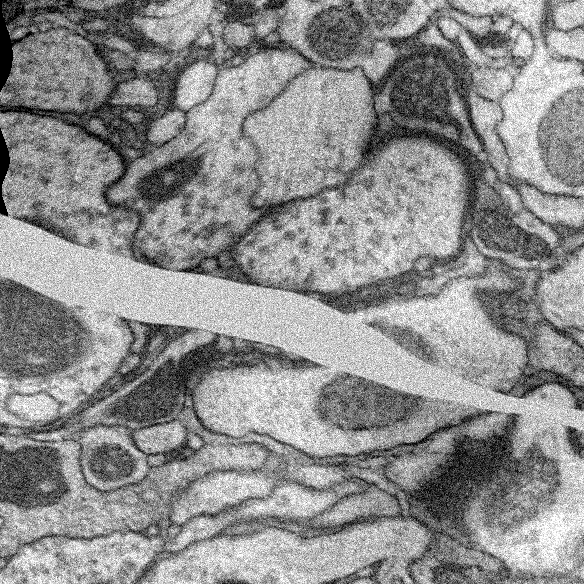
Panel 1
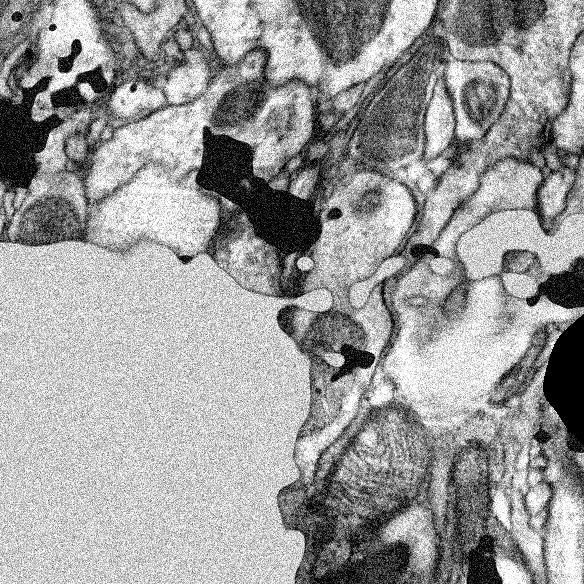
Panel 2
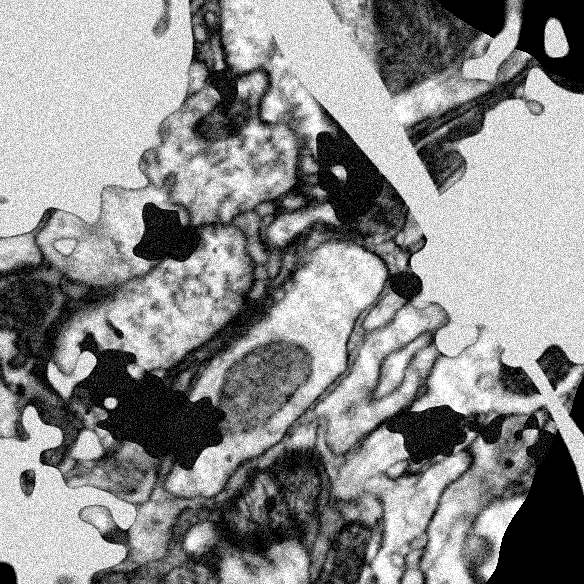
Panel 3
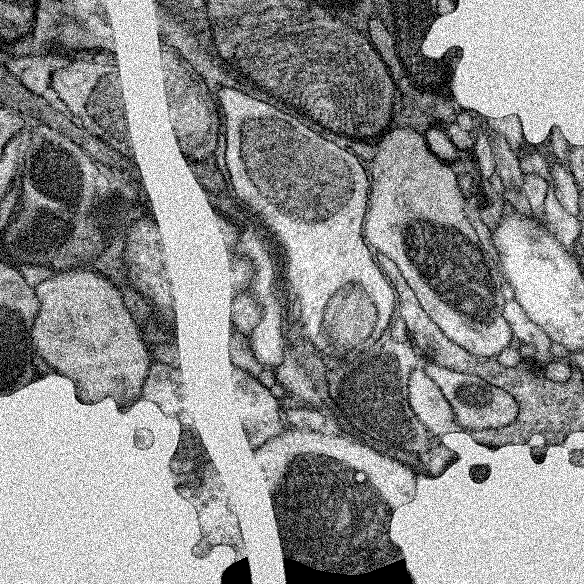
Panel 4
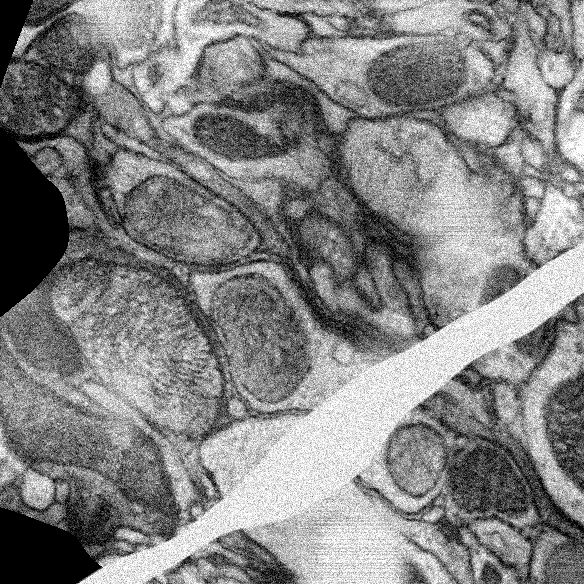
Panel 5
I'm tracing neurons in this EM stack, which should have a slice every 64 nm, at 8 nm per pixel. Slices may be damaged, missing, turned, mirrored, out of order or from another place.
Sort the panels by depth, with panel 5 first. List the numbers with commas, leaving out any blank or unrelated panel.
5, 4, 2, 3, 1

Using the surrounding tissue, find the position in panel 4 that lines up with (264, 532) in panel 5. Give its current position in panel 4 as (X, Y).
(443, 184)

